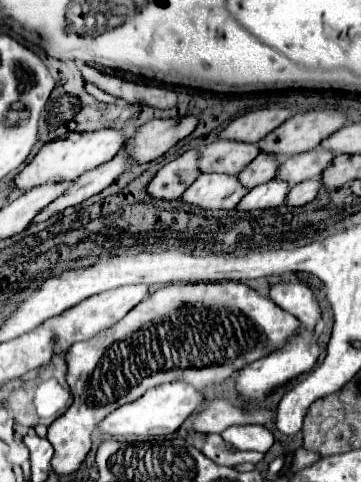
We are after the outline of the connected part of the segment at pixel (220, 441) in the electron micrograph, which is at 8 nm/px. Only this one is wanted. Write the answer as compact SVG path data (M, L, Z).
M210 434L206 438L202 454L212 458L216 464L222 464L222 466L236 466L236 464L244 464L244 462L256 464L264 458L264 454L260 454L260 452L234 450L228 442L224 442L224 438L220 434Z

